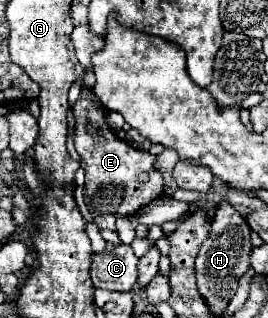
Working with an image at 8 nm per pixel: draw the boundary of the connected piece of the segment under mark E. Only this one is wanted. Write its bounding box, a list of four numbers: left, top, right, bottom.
[75,86,165,246]

